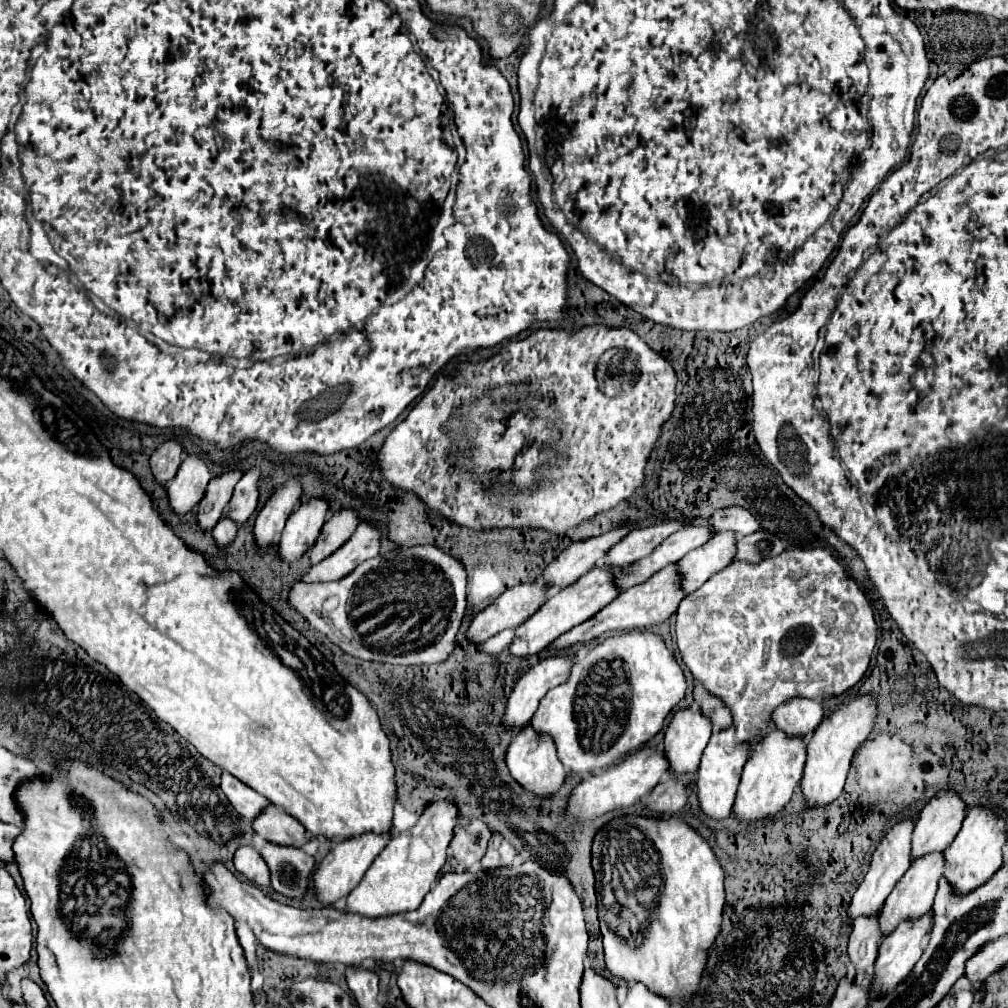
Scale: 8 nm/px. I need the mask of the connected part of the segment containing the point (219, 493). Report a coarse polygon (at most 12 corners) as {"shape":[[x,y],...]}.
{"shape":[[241,471],[211,479],[197,513],[201,531],[217,525]]}

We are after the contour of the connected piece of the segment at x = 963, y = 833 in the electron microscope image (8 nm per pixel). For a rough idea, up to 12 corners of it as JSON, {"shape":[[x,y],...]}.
{"shape":[[981,807],[943,851],[953,895],[969,895],[1003,865],[1005,831]]}

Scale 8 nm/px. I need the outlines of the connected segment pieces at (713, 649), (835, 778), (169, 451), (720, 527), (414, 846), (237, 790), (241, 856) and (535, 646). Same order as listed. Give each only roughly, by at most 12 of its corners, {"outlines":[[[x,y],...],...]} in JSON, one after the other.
{"outlines":[[[829,549],[727,565],[677,609],[751,751],[865,675],[878,627]],[[875,701],[841,705],[807,743],[801,795],[827,807],[869,737]],[[169,439],[151,455],[151,471],[165,487],[181,463],[181,445]],[[741,507],[711,515],[717,531],[749,535],[759,529],[755,517]],[[433,803],[377,855],[345,913],[421,905],[447,859],[457,807]],[[227,771],[221,791],[245,819],[257,817],[269,801]],[[255,847],[235,851],[235,869],[269,887],[269,869]],[[591,569],[515,629],[507,651],[541,653],[613,601],[613,571]]]}

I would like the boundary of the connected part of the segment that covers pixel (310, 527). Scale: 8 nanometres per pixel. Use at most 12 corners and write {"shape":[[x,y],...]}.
{"shape":[[307,499],[277,545],[283,563],[299,561],[325,523],[327,501]]}

